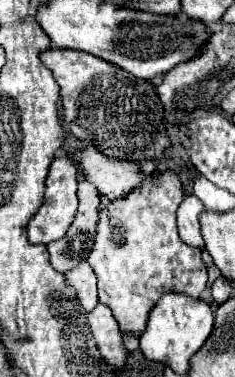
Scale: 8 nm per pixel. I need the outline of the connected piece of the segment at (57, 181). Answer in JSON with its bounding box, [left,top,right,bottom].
[28,154,78,244]

